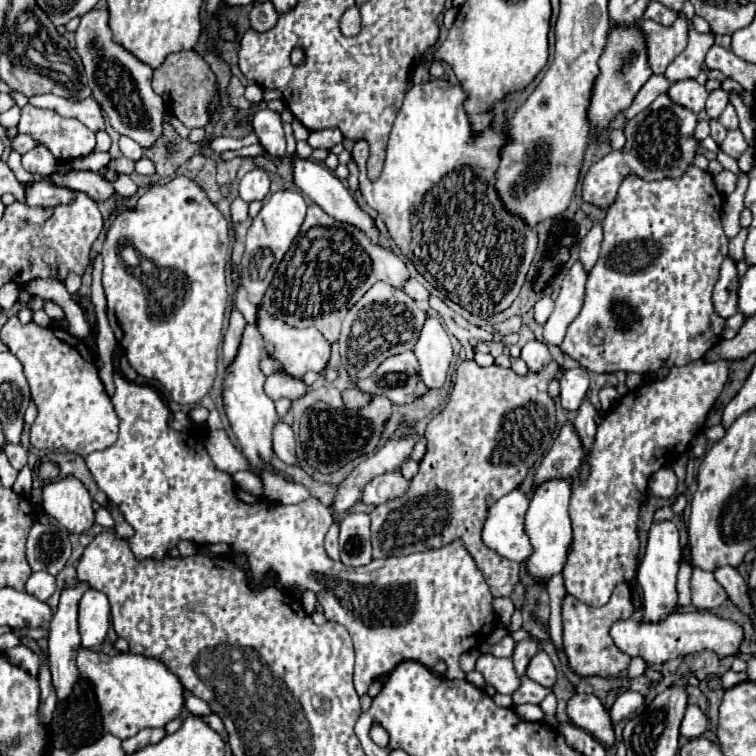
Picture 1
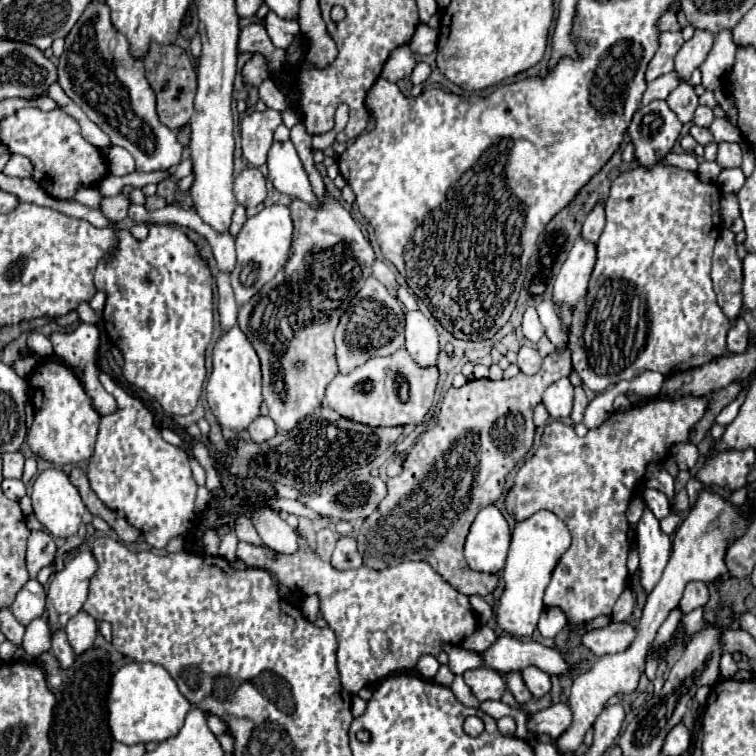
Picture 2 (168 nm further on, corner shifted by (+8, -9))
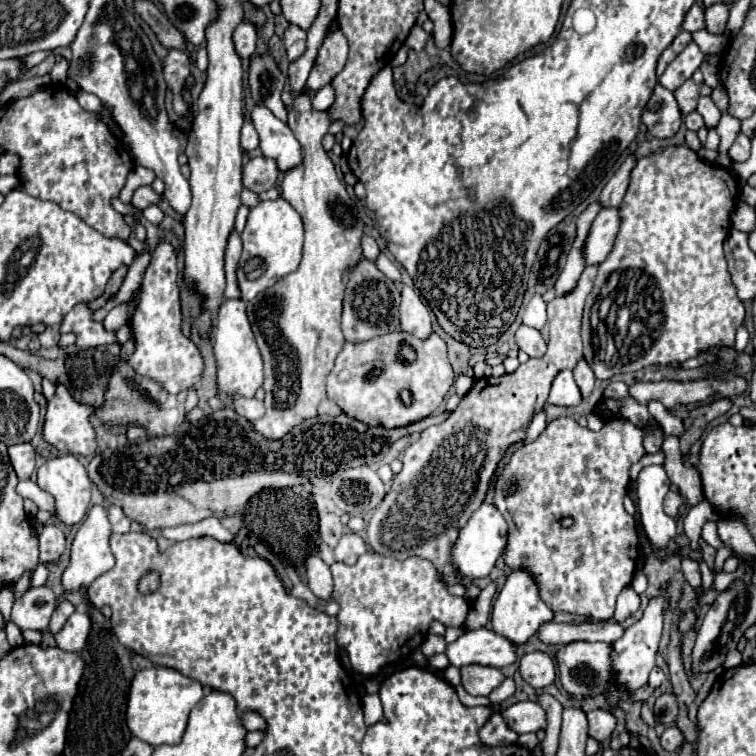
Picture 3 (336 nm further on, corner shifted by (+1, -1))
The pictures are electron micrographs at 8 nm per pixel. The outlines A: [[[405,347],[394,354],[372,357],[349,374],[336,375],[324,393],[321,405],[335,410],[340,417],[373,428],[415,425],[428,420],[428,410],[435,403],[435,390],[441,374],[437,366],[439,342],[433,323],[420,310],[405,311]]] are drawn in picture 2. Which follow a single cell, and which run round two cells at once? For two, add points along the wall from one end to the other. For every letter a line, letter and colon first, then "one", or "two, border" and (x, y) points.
A: two, border (405, 347), (408, 354), (419, 365), (436, 365)

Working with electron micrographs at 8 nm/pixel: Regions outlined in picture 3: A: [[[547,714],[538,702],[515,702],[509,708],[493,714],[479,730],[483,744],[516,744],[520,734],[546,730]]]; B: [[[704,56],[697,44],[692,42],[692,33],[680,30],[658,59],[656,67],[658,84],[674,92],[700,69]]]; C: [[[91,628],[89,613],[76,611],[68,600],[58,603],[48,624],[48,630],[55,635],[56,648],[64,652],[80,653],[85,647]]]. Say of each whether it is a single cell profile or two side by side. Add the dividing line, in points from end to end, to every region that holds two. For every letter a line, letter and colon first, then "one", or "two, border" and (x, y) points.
A: two, border (503, 711), (502, 715), (506, 723), (519, 734)
B: two, border (691, 40), (666, 66), (660, 76)
C: two, border (76, 611), (66, 620), (61, 629), (53, 634)

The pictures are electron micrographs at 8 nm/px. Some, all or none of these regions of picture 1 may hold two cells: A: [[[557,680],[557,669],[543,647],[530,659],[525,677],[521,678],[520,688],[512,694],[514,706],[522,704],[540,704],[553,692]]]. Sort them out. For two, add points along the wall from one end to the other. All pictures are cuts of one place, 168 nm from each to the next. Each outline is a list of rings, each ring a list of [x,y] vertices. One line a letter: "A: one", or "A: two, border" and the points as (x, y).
A: two, border (525, 677), (527, 676), (540, 685), (552, 687)

